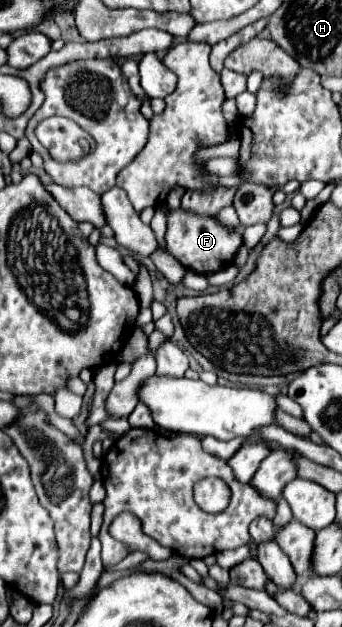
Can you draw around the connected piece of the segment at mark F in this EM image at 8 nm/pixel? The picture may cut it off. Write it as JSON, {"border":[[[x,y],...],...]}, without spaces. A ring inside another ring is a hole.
{"border":[[[169,210],[167,232],[165,232],[167,252],[175,256],[187,270],[197,274],[213,274],[229,266],[243,244],[243,226],[231,230],[219,218],[209,218],[201,214],[189,214],[189,210]]]}

